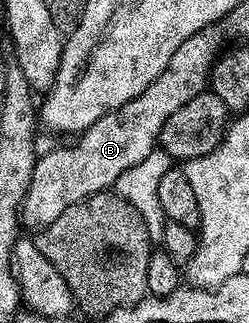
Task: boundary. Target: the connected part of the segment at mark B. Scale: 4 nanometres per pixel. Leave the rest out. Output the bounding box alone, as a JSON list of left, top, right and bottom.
[20,31,222,231]

